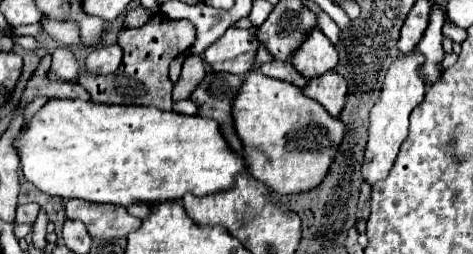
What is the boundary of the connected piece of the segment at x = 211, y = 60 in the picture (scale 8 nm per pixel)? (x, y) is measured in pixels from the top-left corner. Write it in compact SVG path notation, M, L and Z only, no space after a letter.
M233 27L221 39L211 43L203 57L215 71L245 75L249 69L255 69L257 47L259 41L251 31Z

